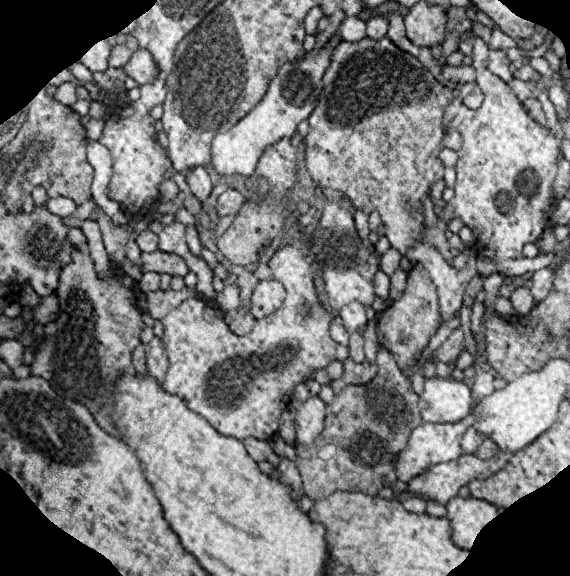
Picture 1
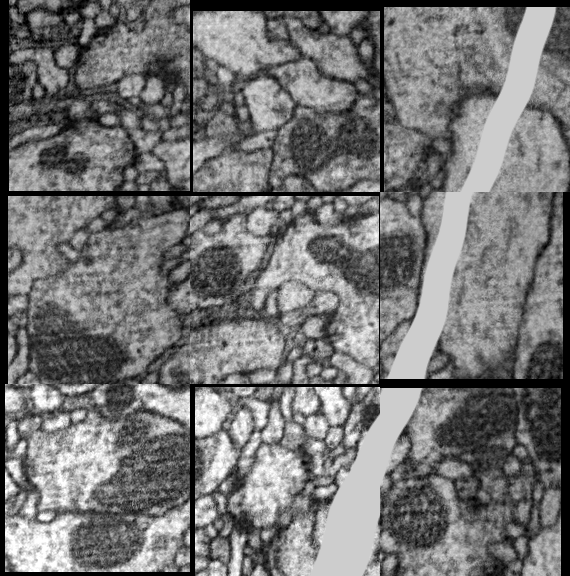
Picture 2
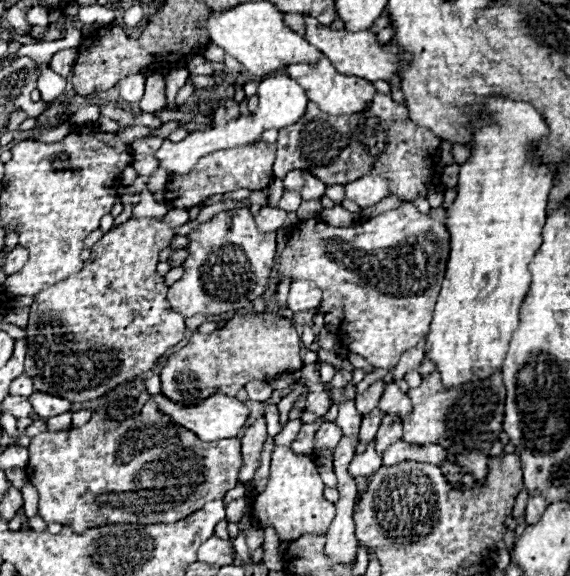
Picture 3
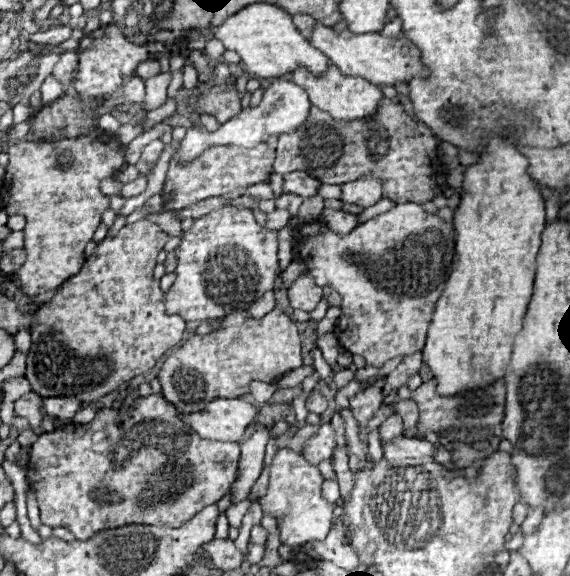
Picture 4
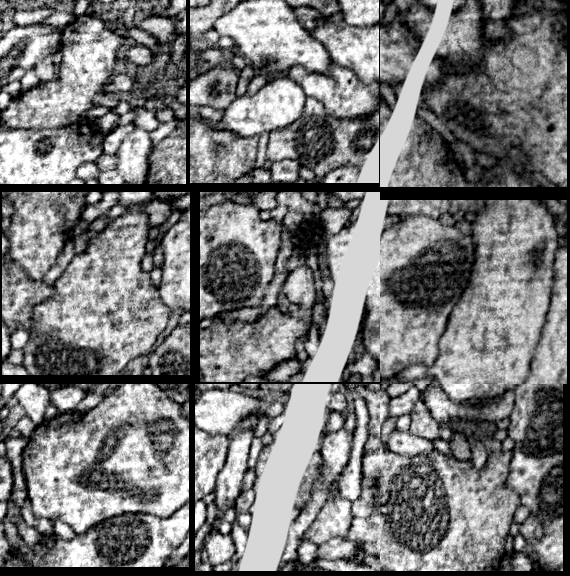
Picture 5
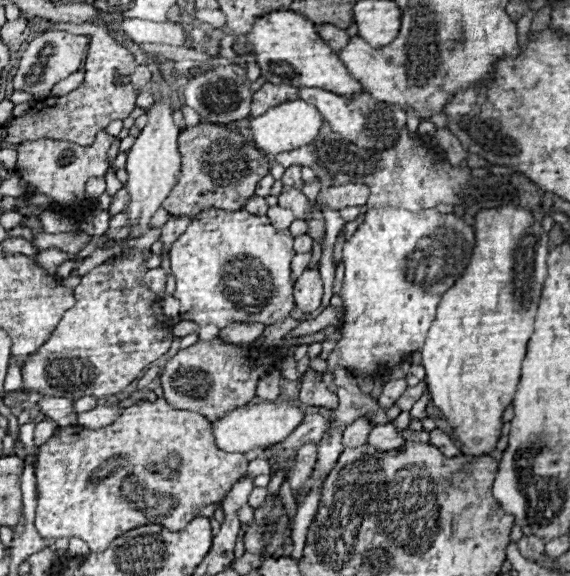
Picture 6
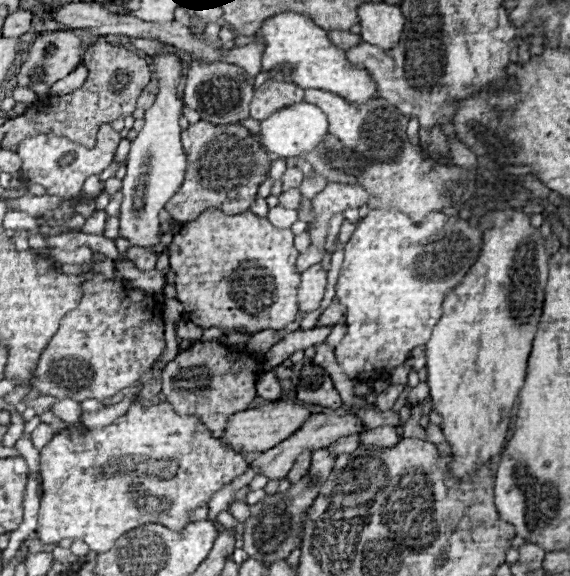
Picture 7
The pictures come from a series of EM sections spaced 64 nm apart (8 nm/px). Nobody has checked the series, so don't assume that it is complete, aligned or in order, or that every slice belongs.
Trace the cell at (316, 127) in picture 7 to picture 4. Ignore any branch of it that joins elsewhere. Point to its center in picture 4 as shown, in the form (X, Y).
(285, 106)

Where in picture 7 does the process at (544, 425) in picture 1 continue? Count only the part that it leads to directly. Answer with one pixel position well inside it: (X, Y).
(295, 50)

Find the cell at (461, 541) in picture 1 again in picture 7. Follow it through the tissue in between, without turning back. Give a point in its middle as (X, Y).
(382, 24)

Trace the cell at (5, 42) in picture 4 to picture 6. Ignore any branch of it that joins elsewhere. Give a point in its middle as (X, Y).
(12, 31)

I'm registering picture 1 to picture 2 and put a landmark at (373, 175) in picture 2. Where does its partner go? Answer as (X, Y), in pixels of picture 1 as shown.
(319, 438)

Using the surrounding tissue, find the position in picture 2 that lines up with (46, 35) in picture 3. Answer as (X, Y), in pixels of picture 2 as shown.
(52, 33)

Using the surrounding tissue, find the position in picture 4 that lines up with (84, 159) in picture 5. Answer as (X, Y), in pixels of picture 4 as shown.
(104, 171)

